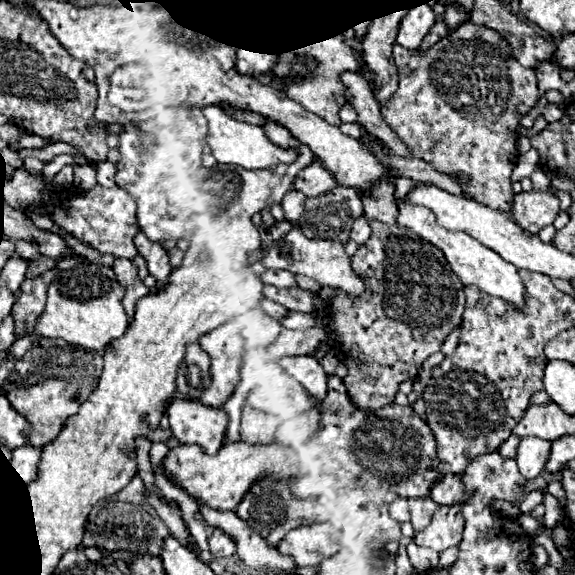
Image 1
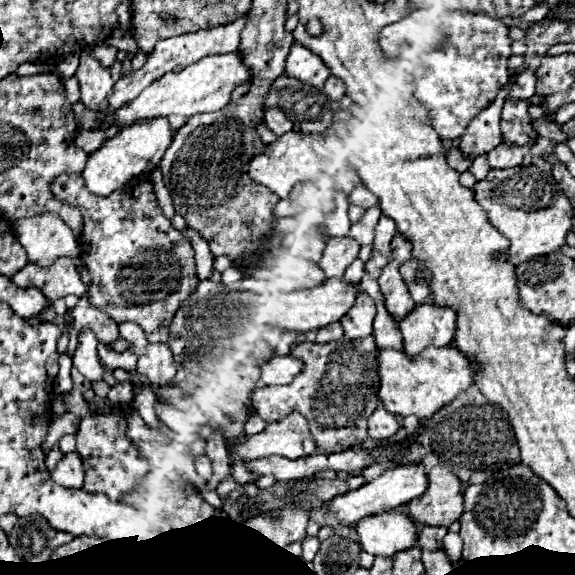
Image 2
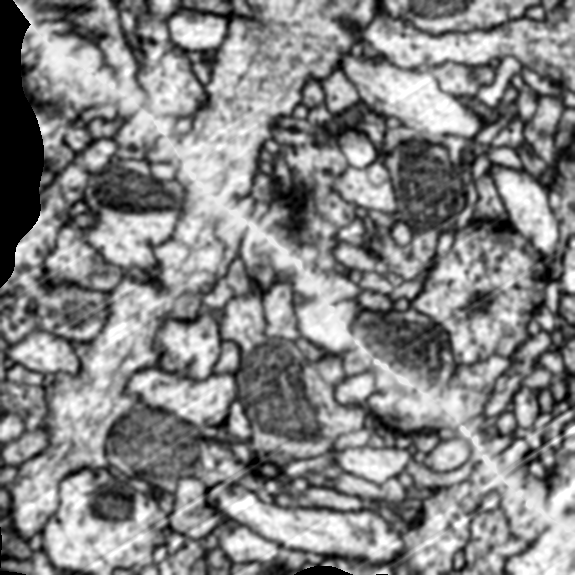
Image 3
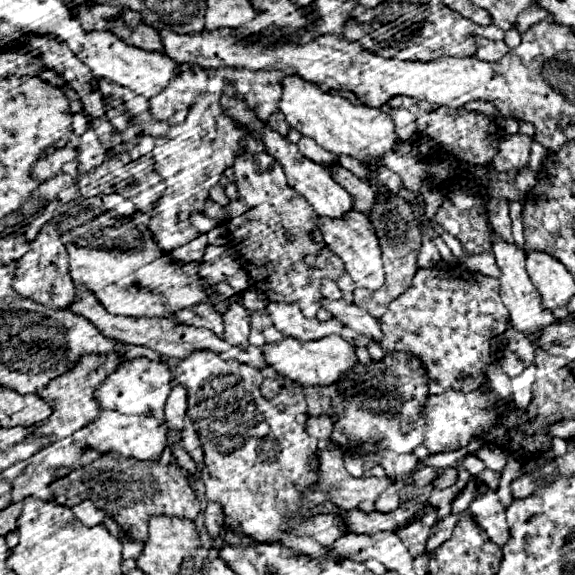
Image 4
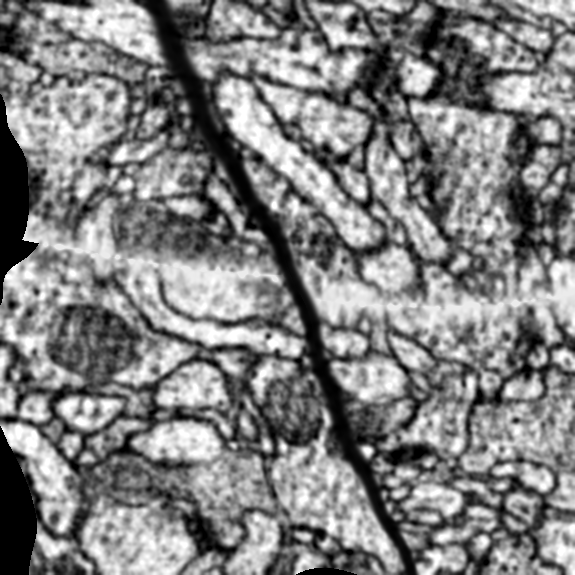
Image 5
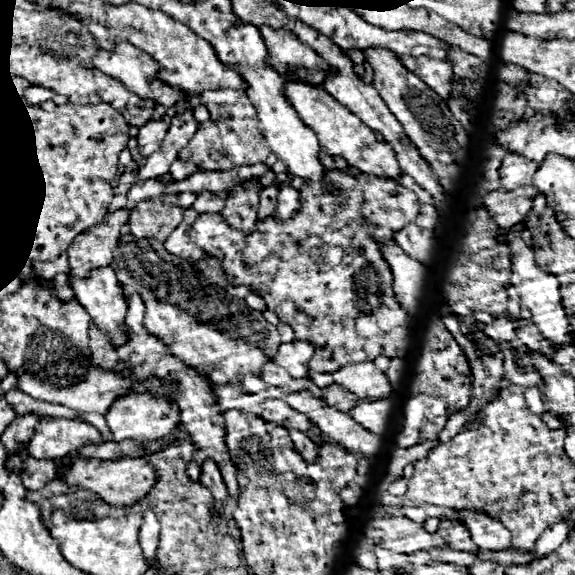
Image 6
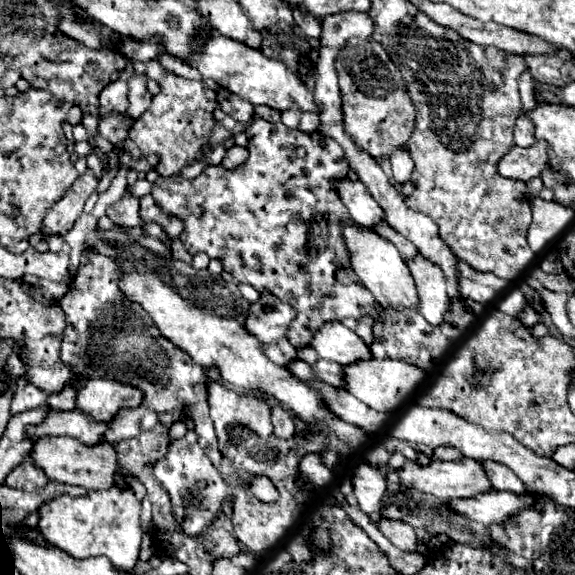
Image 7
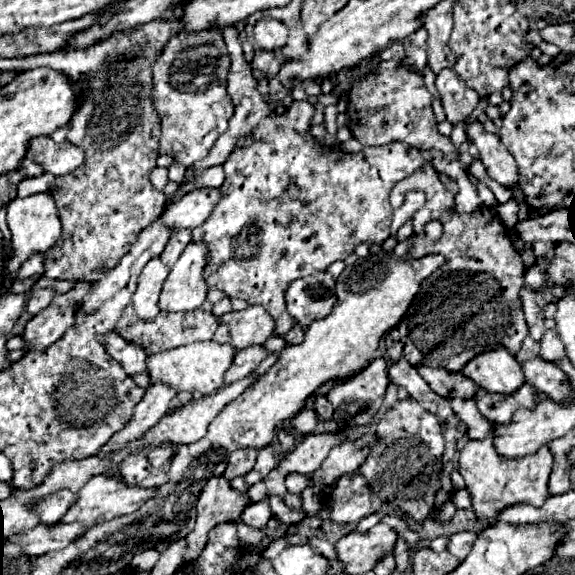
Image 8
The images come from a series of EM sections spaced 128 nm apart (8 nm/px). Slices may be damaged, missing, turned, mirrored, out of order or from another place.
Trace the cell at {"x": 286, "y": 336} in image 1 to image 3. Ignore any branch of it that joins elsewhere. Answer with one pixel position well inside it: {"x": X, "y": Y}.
{"x": 354, "y": 257}

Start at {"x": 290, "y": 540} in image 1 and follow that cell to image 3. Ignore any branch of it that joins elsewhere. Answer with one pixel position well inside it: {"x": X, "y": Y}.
{"x": 376, "y": 465}

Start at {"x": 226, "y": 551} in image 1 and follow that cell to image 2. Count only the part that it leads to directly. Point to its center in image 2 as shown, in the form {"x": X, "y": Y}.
{"x": 380, "y": 426}

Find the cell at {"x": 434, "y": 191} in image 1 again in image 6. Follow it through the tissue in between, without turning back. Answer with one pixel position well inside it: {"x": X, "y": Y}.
{"x": 342, "y": 135}

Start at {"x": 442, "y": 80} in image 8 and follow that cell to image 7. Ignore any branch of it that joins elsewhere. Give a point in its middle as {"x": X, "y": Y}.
{"x": 114, "y": 128}

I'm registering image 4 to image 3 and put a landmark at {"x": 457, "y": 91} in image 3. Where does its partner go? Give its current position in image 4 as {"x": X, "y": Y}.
{"x": 421, "y": 132}

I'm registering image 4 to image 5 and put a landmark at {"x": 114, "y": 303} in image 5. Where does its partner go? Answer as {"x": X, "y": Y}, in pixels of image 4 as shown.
{"x": 51, "y": 301}

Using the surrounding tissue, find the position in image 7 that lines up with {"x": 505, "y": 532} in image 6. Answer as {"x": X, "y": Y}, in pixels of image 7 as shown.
{"x": 500, "y": 461}

